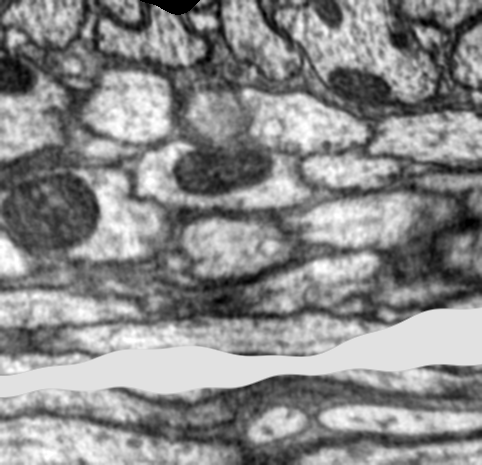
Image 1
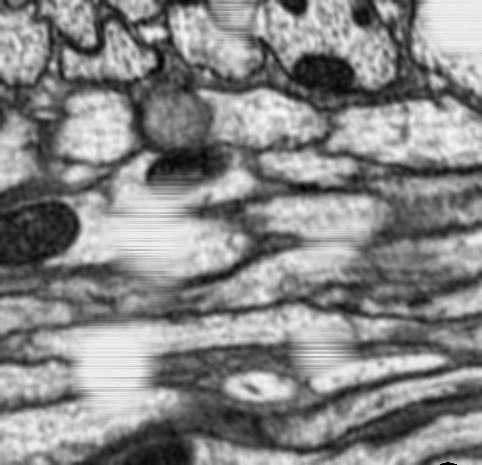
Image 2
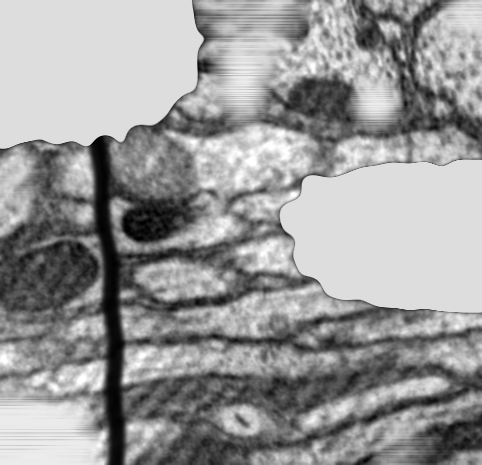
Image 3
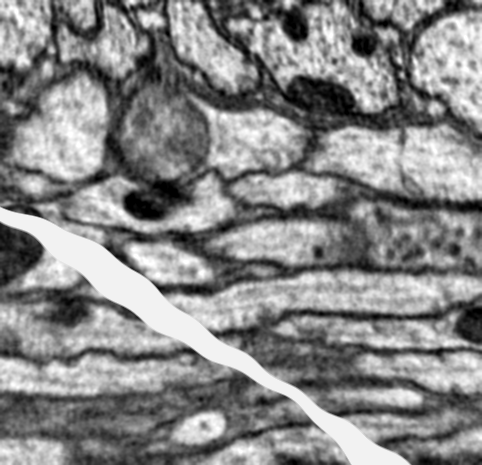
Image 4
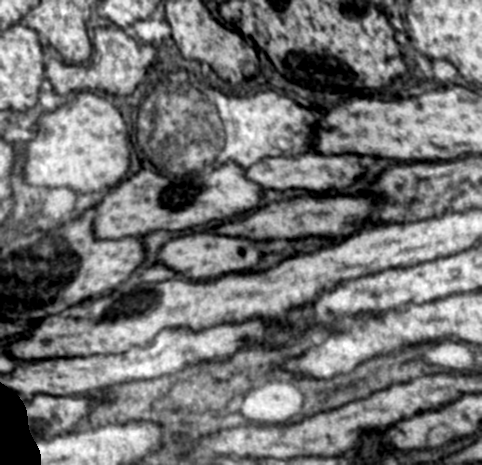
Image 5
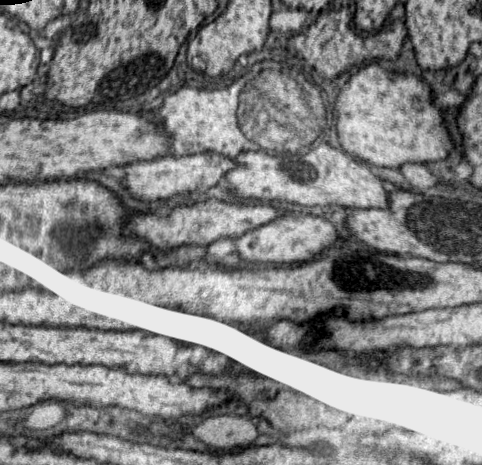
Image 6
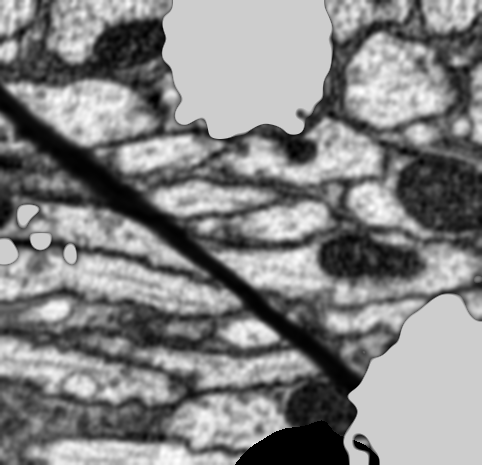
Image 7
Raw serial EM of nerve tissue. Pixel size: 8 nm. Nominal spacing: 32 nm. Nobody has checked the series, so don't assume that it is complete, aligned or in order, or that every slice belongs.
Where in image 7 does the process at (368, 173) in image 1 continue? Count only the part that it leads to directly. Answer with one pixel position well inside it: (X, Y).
(191, 151)

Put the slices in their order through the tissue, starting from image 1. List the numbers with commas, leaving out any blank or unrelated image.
1, 2, 3, 4, 5, 6, 7

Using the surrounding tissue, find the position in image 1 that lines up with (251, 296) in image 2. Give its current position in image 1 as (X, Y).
(273, 303)

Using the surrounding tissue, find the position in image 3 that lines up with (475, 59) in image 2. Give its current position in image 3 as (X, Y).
(480, 79)

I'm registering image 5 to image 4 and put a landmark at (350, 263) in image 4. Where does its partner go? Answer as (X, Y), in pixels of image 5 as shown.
(396, 220)

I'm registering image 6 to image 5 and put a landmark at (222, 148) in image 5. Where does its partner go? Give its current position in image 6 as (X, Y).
(244, 133)

